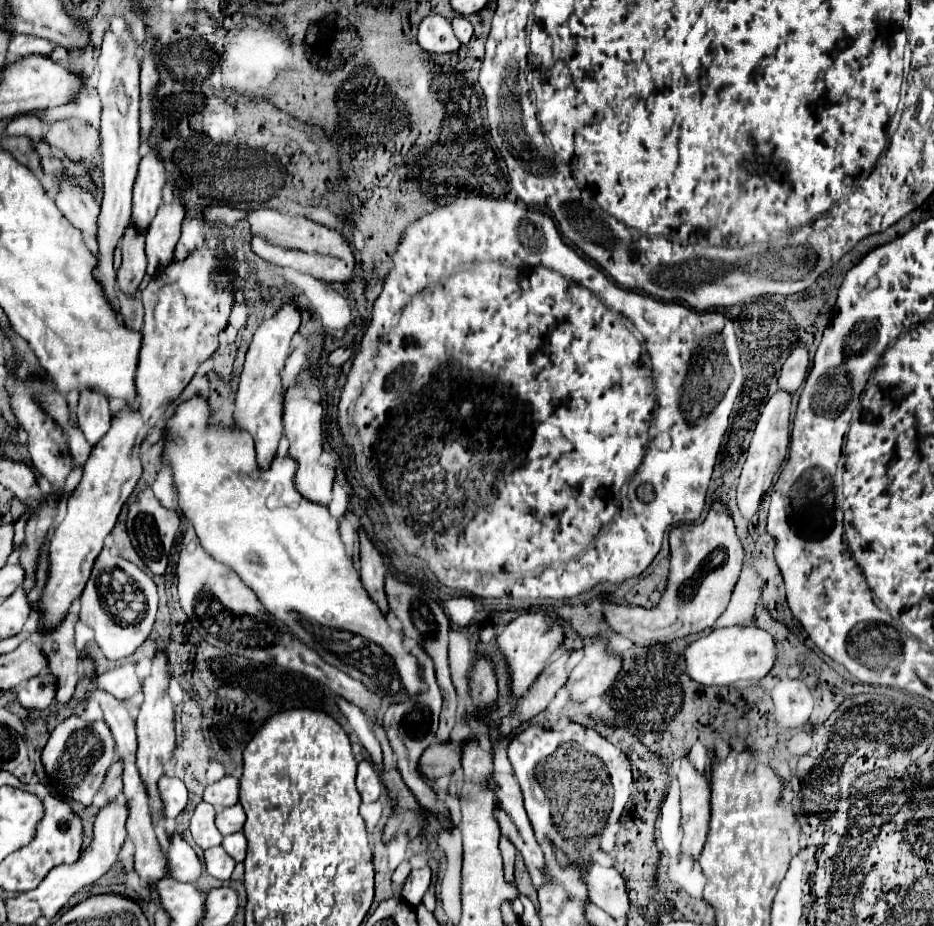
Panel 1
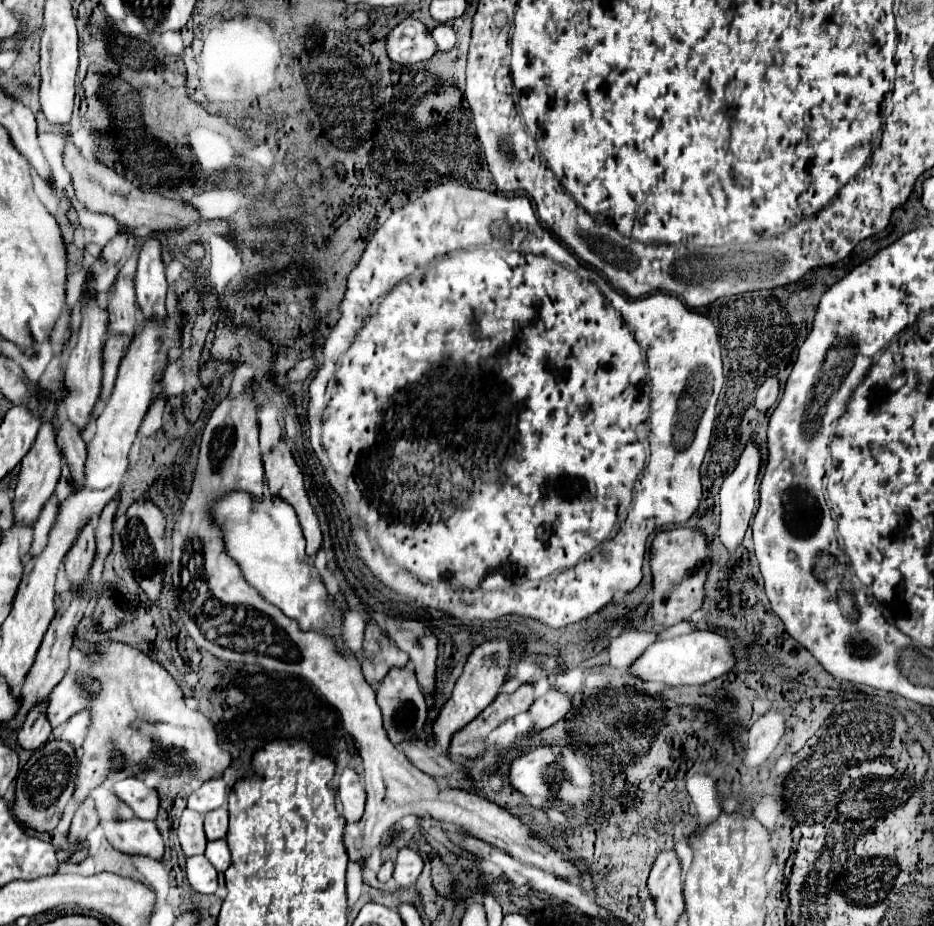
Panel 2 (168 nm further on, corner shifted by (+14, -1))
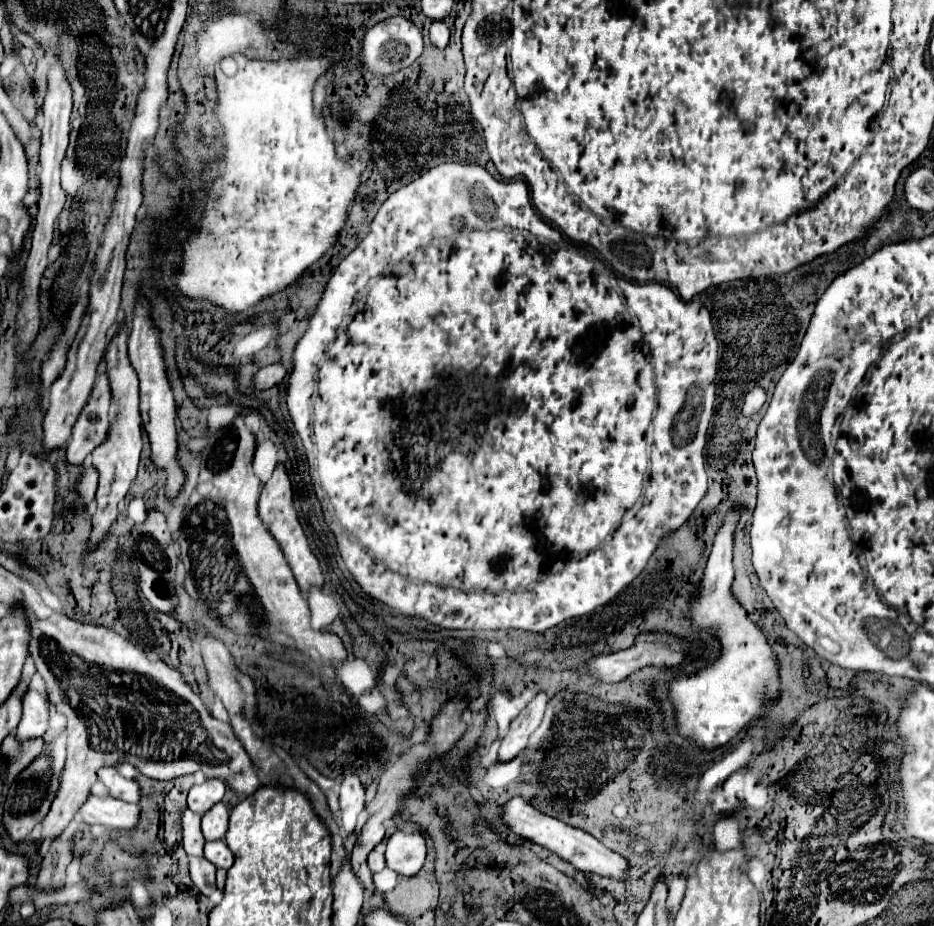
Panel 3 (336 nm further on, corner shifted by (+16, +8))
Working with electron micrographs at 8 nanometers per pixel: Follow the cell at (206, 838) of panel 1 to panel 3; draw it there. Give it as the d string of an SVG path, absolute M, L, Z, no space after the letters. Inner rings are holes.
M190 809L182 815L182 845L188 855L202 855L204 837L200 831L200 815Z

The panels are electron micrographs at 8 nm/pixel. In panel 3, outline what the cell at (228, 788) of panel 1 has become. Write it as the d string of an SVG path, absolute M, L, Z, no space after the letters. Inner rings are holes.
M206 779L202 785L194 785L188 793L188 807L204 815L214 803L224 797L226 785L222 779Z

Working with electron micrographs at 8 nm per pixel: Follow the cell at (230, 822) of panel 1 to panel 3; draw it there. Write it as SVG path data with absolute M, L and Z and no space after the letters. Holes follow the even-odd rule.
M216 803L202 815L202 833L208 841L222 839L228 829L228 809L224 803Z

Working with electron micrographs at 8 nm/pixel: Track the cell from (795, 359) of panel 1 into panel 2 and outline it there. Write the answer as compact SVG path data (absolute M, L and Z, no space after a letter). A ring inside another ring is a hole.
M768 378L756 392L756 410L768 412L778 400L778 378Z

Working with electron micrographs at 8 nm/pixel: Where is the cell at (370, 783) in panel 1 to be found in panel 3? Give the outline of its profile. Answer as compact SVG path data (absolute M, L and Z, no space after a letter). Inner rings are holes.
M348 773L340 783L340 811L342 811L342 829L352 833L358 821L360 811L364 809L364 787L356 773Z

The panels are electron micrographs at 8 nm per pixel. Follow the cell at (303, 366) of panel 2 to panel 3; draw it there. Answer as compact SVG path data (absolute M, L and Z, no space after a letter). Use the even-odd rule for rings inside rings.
M274 363L274 365L268 365L268 367L262 367L256 377L254 377L254 387L256 389L270 389L278 383L282 383L282 379L288 375L286 367L282 363Z

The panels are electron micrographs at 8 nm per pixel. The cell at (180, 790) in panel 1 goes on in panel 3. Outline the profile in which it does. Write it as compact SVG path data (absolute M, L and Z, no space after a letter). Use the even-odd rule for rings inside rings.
M104 767L98 771L100 781L108 787L110 795L124 799L128 803L140 803L140 785L134 779L126 779L118 773L116 767Z

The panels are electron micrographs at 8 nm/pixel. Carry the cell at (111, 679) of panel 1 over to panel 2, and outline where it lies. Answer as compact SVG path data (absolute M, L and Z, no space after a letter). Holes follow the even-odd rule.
M64 676L48 696L46 716L52 728L64 724L70 716L86 708L86 700L90 700L86 692L86 684L76 684L74 676Z

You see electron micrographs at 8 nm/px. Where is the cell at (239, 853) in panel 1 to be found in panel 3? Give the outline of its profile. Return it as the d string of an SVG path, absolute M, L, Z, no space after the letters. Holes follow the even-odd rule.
M224 839L206 841L206 845L204 845L204 857L210 863L214 863L216 867L220 867L220 869L230 869L232 863L234 863L234 855L228 849L228 845L226 845Z

